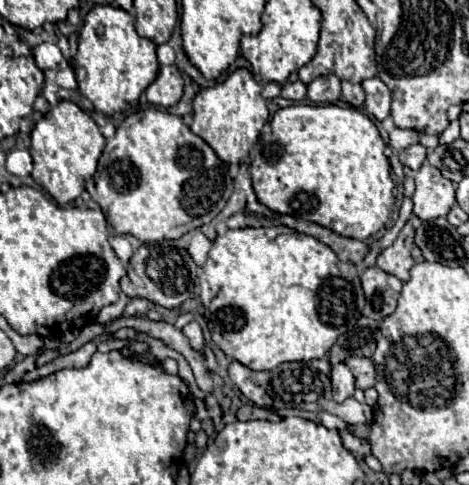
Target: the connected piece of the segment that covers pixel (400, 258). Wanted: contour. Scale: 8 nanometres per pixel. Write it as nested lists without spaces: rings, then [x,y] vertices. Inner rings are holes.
[[[411,216],[409,222],[405,224],[405,228],[399,232],[397,240],[387,250],[383,250],[377,258],[379,268],[397,276],[403,282],[409,280],[409,270],[415,264],[415,260],[411,256],[411,250],[415,246],[413,238],[415,238],[415,230],[419,226],[421,226],[421,220],[417,220],[417,216]]]

